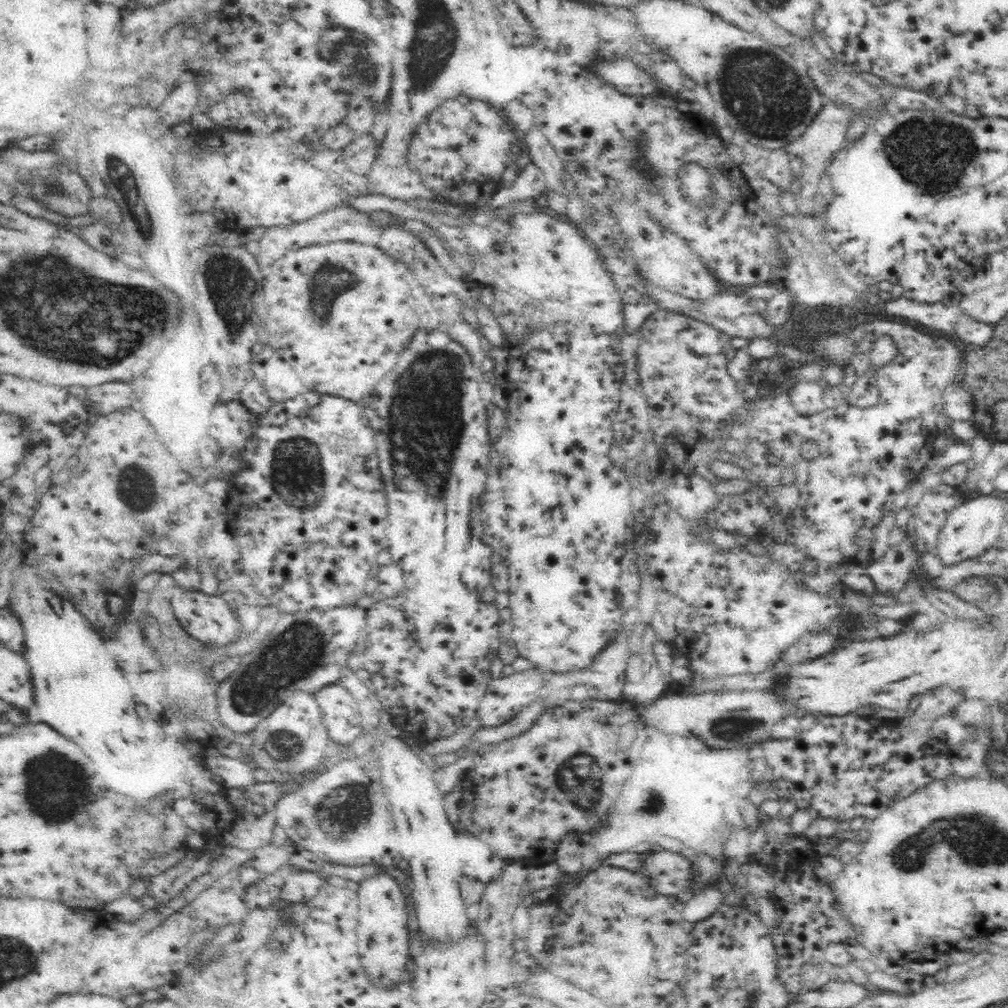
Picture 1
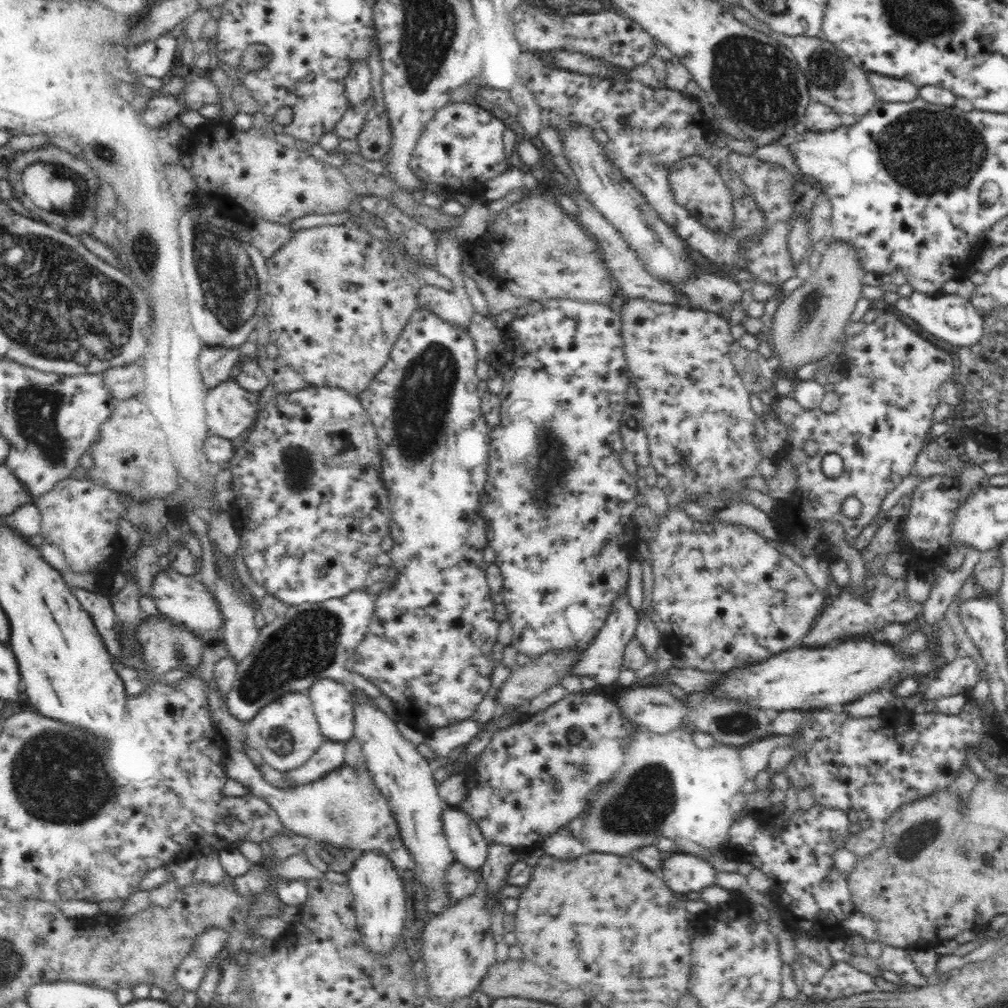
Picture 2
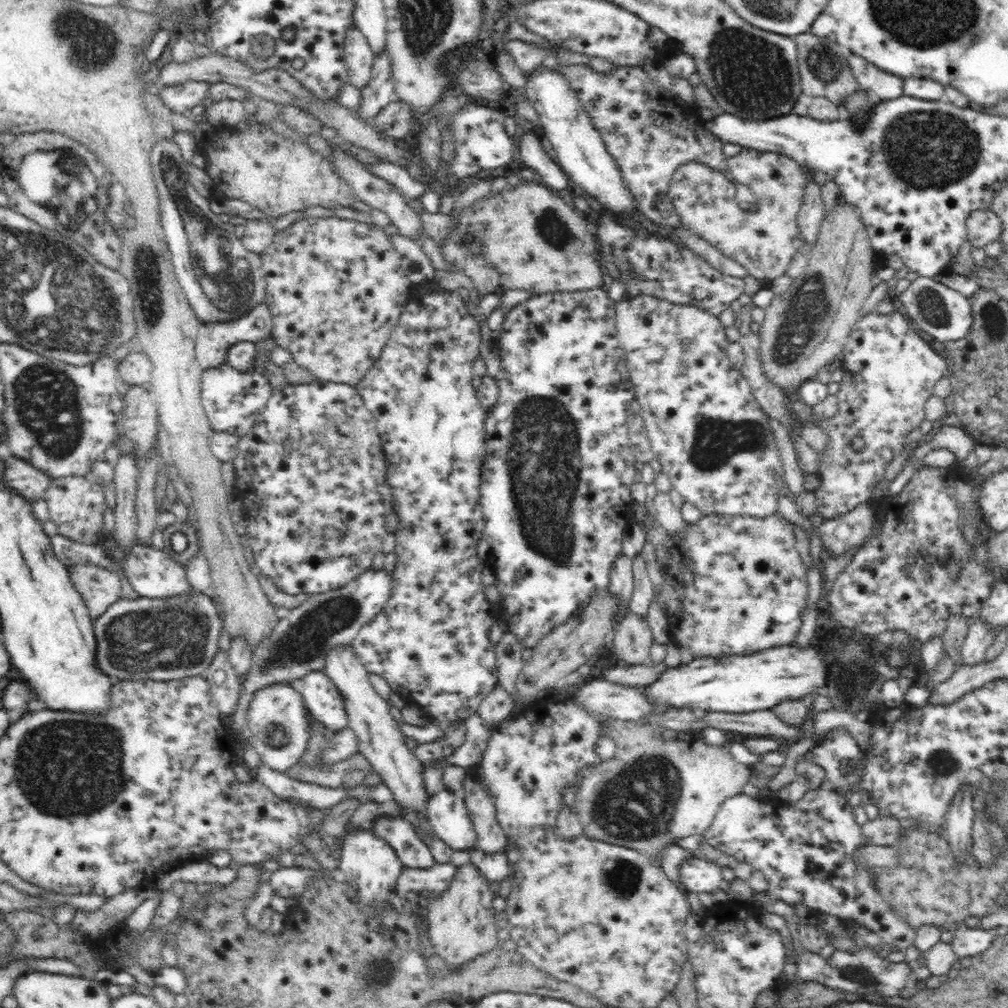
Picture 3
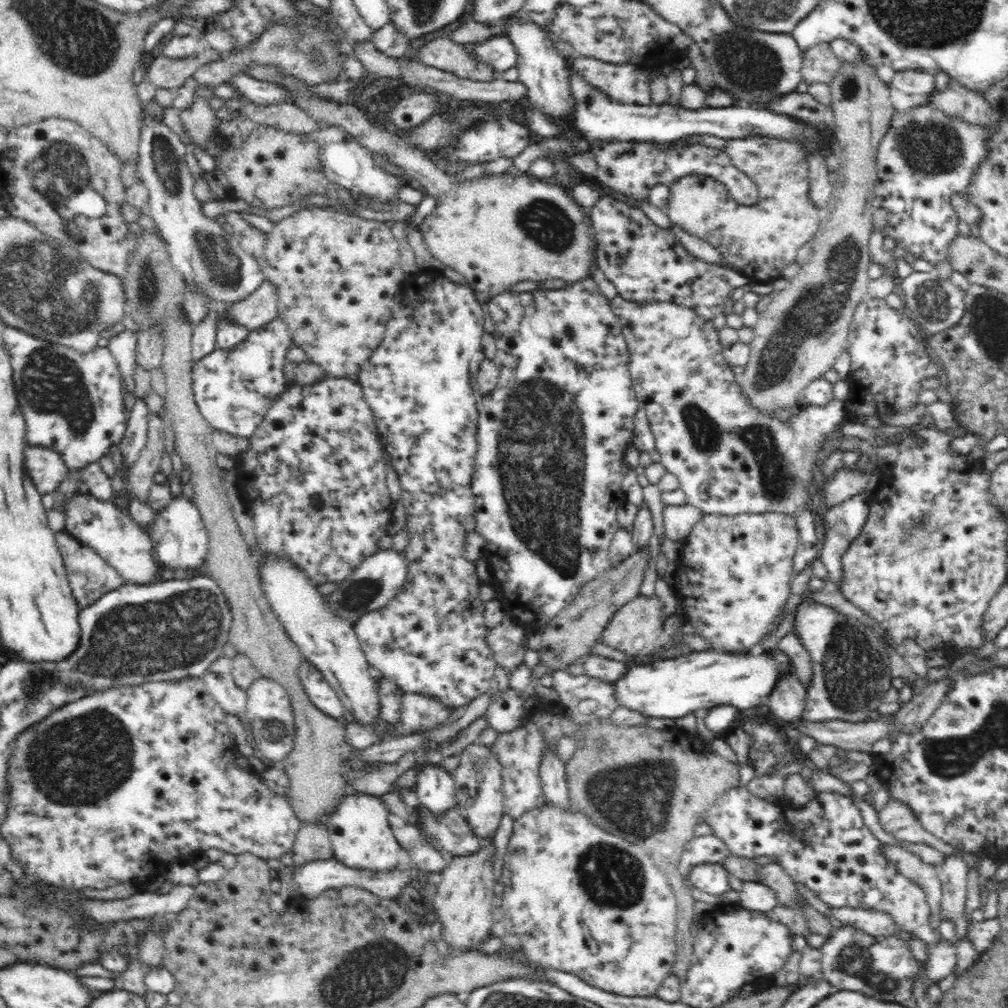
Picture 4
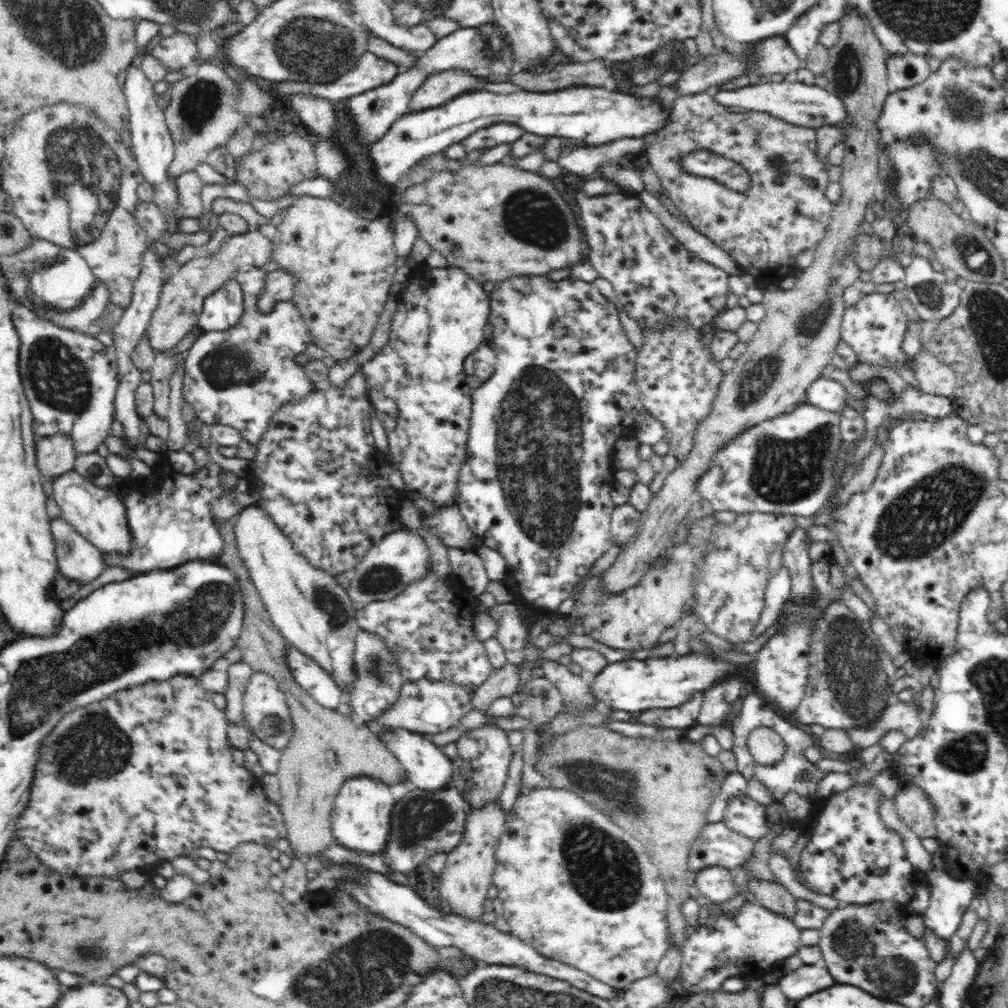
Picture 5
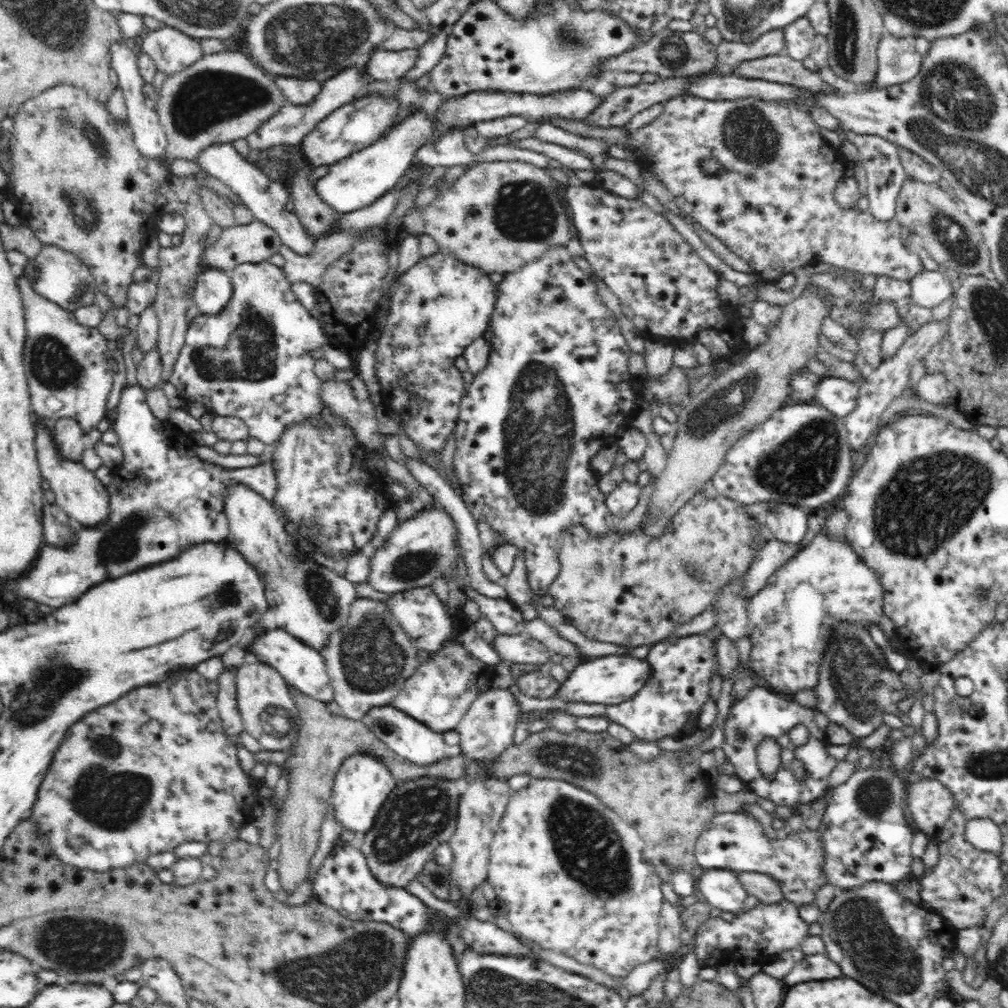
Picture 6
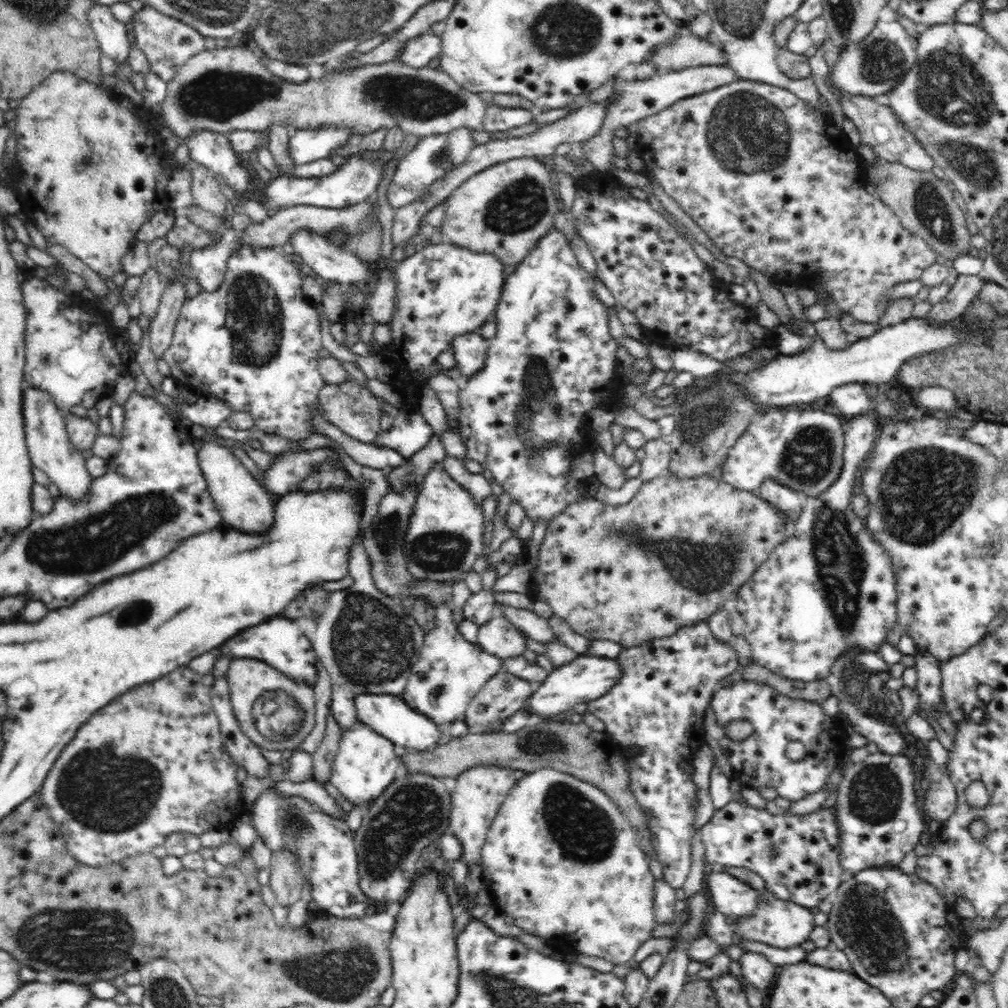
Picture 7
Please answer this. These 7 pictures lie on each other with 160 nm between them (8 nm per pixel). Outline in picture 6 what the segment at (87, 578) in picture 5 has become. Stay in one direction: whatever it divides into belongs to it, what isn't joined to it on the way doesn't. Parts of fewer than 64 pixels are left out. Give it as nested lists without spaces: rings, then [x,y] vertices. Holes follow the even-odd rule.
[[[48,503],[42,506],[42,526],[45,542],[50,546],[72,546],[74,536],[81,525],[70,518],[58,505]]]

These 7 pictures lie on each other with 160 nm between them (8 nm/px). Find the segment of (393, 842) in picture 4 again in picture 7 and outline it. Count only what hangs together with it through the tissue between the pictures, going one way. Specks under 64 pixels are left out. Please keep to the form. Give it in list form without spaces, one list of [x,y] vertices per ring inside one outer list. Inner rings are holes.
[[[364,724],[355,730],[344,729],[332,765],[329,782],[353,806],[372,804],[396,778],[400,760],[394,752],[394,746],[392,741],[374,733],[374,730]]]

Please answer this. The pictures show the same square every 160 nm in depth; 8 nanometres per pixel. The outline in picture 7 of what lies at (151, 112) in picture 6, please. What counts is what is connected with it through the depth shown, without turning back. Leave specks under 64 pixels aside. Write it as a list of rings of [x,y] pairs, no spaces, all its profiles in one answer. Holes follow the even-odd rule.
[[[93,2],[88,8],[88,21],[101,52],[112,58],[114,62],[126,64],[131,48],[126,25],[112,14],[109,6],[97,2]]]

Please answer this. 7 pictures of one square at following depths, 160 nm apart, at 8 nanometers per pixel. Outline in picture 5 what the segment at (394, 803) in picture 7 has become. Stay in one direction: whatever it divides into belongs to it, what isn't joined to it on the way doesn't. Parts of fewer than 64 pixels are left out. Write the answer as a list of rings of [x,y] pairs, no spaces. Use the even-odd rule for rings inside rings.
[[[410,787],[410,792],[392,806],[390,814],[390,834],[386,840],[386,846],[382,846],[380,856],[384,863],[395,872],[410,874],[422,862],[426,862],[430,856],[454,850],[462,840],[466,826],[466,814],[471,806],[466,802],[455,787],[443,789],[432,793]]]

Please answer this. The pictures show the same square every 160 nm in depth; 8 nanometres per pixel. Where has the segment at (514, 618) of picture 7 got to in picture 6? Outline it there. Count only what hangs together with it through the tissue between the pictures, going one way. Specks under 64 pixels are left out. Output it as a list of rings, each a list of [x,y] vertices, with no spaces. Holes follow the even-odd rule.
[[[537,617],[527,621],[525,632],[553,653],[562,655],[562,657],[570,656],[581,661],[586,660],[574,643],[562,638],[556,629],[548,626],[547,620]]]

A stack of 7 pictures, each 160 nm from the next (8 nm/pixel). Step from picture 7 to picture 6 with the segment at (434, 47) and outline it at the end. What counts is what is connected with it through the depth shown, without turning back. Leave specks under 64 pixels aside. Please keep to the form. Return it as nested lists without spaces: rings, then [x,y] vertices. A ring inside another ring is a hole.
[[[379,47],[369,53],[361,64],[365,65],[365,72],[370,78],[389,82],[403,78],[415,65],[418,53],[418,49],[388,51]]]

